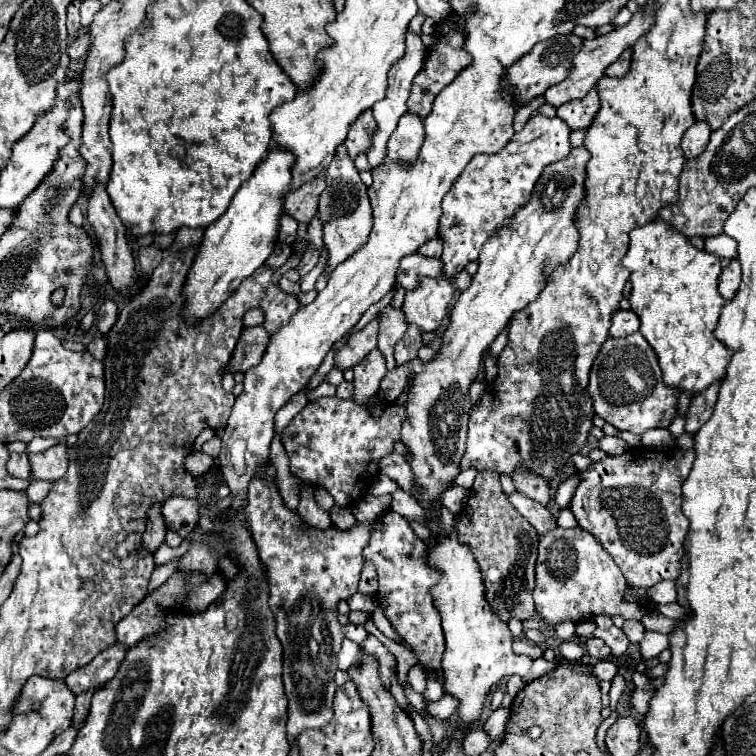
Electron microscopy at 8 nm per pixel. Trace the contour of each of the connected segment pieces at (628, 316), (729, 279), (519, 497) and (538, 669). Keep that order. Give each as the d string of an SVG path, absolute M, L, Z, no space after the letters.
M632 309L628 311L614 311L612 315L612 325L610 325L610 337L626 337L630 333L636 333L640 327L638 315L634 315Z
M734 259L734 261L722 271L718 289L720 289L720 293L722 293L722 297L724 297L726 301L730 301L730 299L736 295L738 285L740 285L740 273L742 273L742 271L740 271L740 261L738 261L738 259Z
M514 491L508 495L508 501L514 505L514 509L524 517L528 519L528 523L532 523L536 527L536 531L542 535L546 531L552 531L556 527L556 521L554 517L550 515L550 511L540 505L538 501L532 501L530 497L526 497L524 493L520 491Z
M556 653L556 659L554 659L554 661L548 661L548 659L542 655L542 657L538 657L538 659L534 661L534 665L532 665L532 675L534 675L534 679L538 679L538 677L546 675L548 671L552 671L552 669L556 669L556 667L560 667L560 665L562 665L562 659L558 657L558 653Z

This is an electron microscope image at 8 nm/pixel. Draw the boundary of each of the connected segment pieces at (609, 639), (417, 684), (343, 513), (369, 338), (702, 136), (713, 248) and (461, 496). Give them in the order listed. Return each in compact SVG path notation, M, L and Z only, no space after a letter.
M618 627L596 629L596 631L594 631L594 637L600 637L600 639L604 639L604 641L610 645L614 659L620 659L620 657L626 653L626 649L628 649L628 637L626 637L624 631L618 629Z
M410 667L408 671L408 683L418 691L418 693L424 693L424 679L426 679L426 673L420 673L420 671L426 671L424 667Z
M334 505L330 517L335 527L342 530L350 529L357 523L350 507Z
M374 319L362 331L352 335L348 339L348 343L336 353L334 367L340 371L346 371L346 369L352 369L354 365L358 365L376 347L376 335L378 335L378 321Z
M696 121L682 137L682 151L686 155L686 159L694 159L700 151L704 151L708 139L710 139L710 125L706 125L704 121Z
M726 233L718 235L718 237L710 237L706 239L706 249L718 257L728 257L728 259L734 259L736 257L736 239L728 237Z
M450 487L450 489L444 493L442 503L450 509L452 515L456 515L456 513L460 513L460 511L464 509L464 505L466 505L466 501L468 501L468 495L470 495L470 491L464 489L464 487Z

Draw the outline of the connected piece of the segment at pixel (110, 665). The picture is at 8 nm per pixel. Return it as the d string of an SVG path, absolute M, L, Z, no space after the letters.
M116 643L116 645L108 647L106 651L98 653L96 659L90 661L86 667L80 667L78 671L72 671L66 677L68 687L76 695L80 695L80 693L84 693L90 687L108 683L108 679L112 679L116 675L116 671L118 671L124 655L126 655L126 647L124 645Z

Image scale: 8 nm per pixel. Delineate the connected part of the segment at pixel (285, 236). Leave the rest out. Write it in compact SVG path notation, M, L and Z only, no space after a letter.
M284 215L280 223L282 223L282 227L280 227L280 241L286 243L286 245L292 245L294 239L296 239L298 223L292 217L288 217L288 215Z

